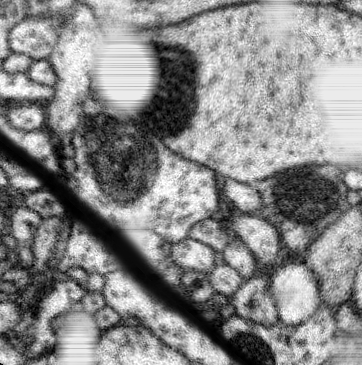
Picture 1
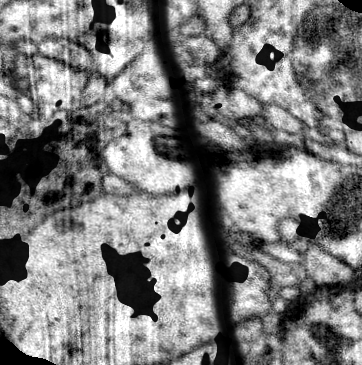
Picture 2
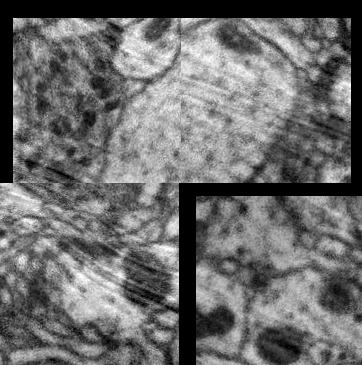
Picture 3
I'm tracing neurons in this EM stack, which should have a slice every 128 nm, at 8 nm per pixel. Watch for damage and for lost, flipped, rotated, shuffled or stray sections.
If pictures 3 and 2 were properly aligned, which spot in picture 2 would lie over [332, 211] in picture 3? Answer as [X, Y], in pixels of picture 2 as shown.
[224, 24]

